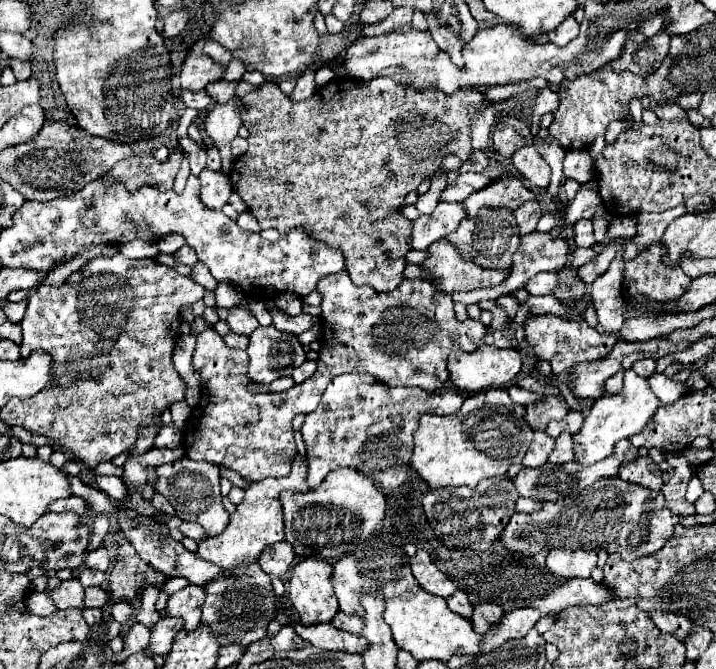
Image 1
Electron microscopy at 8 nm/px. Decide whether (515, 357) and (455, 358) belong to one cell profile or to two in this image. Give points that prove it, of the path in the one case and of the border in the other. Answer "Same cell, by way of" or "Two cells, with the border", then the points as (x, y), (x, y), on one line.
Same cell, by way of (503, 368), (456, 367)

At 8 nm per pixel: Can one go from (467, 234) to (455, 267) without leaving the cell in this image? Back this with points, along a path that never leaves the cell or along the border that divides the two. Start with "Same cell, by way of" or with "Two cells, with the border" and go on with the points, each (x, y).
Two cells, with the border (446, 238), (446, 241), (453, 245), (460, 254), (460, 257), (466, 259), (466, 261), (493, 270), (508, 270), (511, 268)

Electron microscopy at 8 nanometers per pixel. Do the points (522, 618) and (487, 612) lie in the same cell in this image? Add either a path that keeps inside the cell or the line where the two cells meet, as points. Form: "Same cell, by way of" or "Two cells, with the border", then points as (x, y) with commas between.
Two cells, with the border (483, 636), (502, 619), (505, 612)

